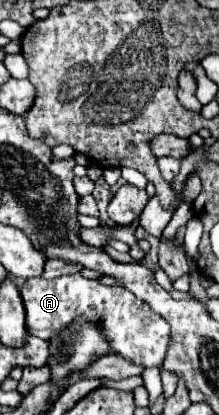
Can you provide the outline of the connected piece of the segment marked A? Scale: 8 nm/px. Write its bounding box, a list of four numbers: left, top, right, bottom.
[21,273,171,367]

